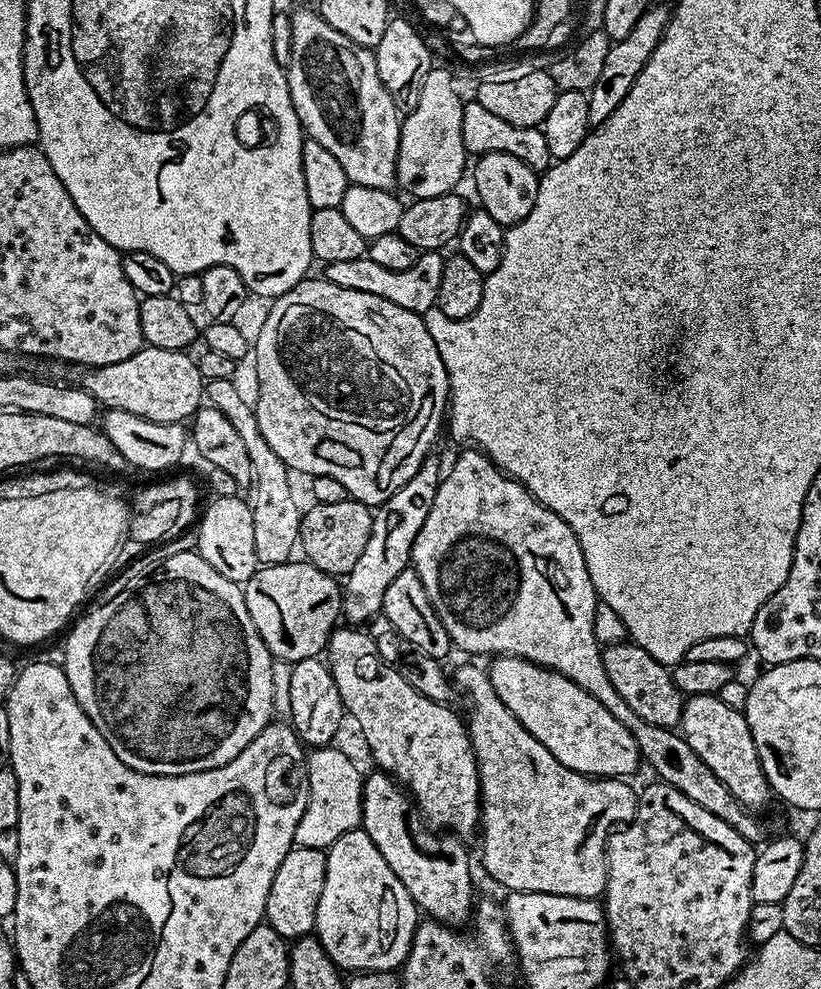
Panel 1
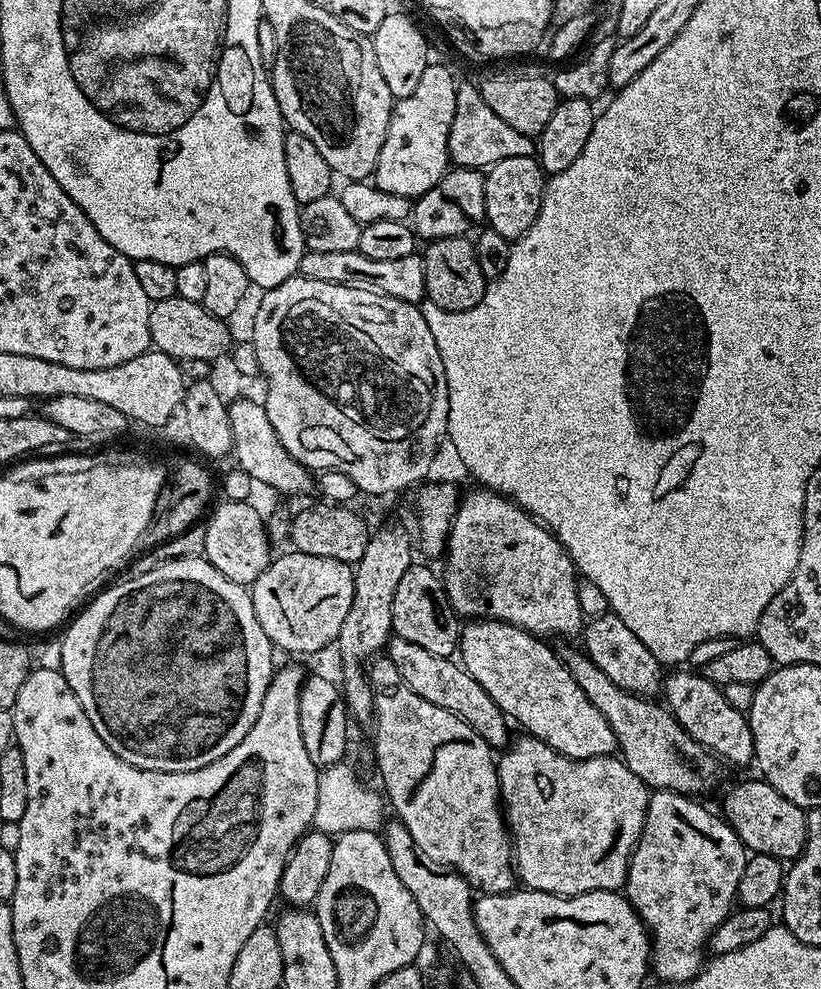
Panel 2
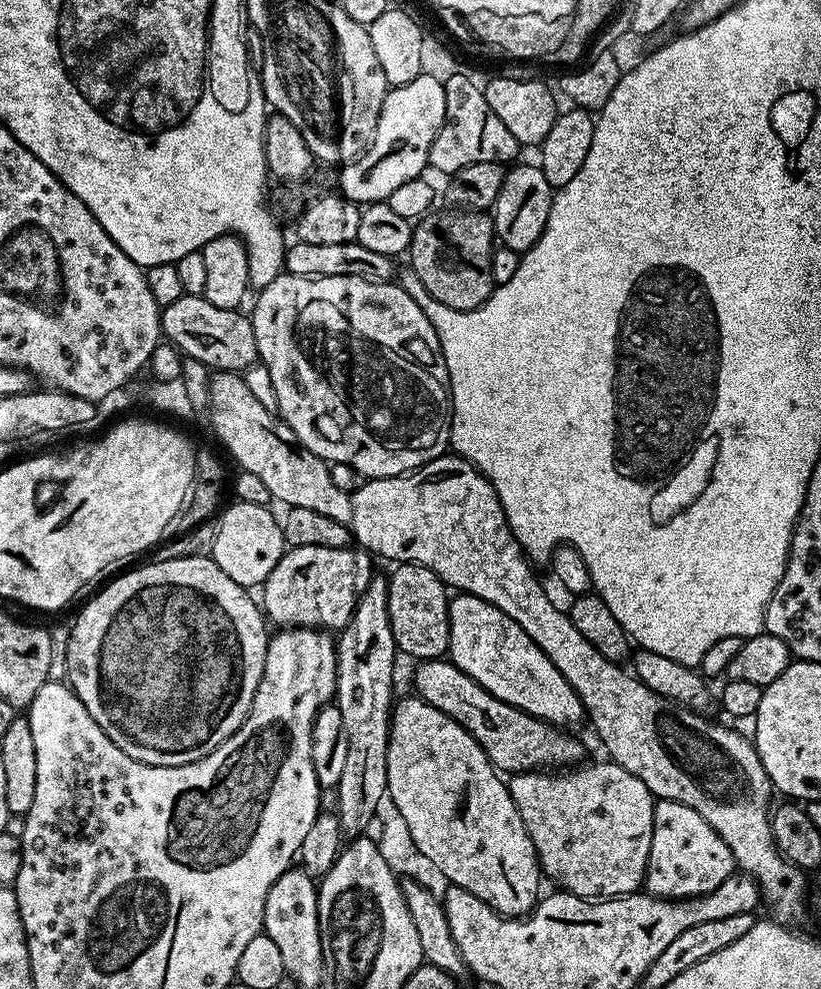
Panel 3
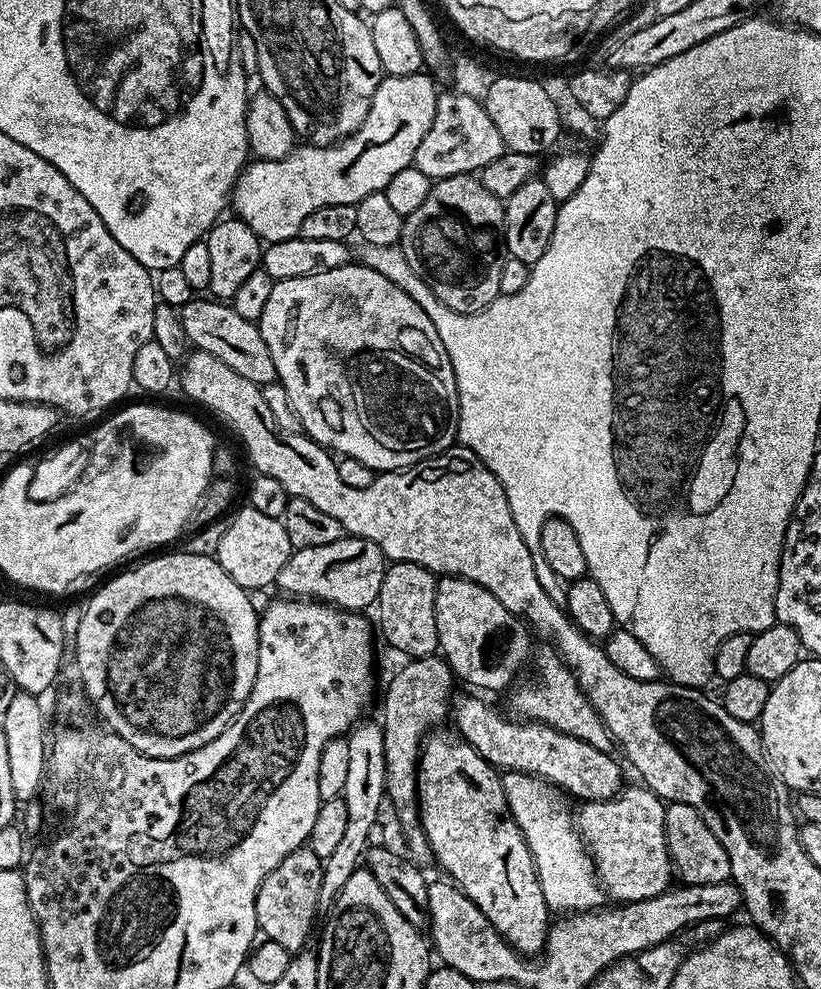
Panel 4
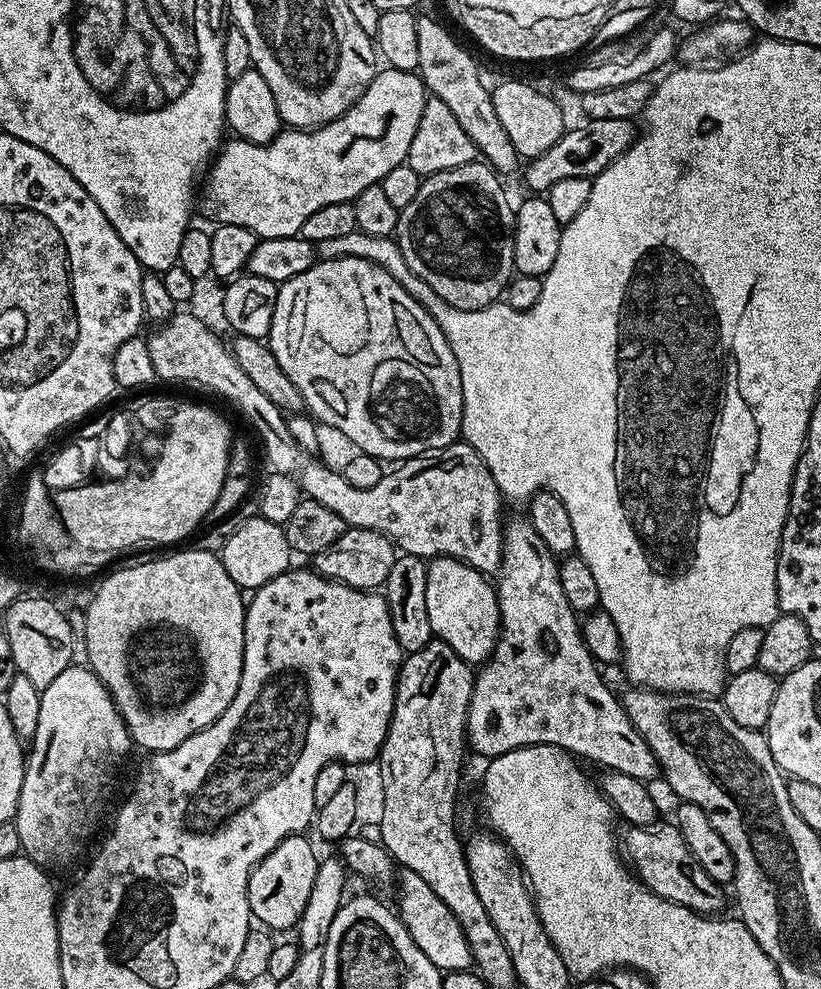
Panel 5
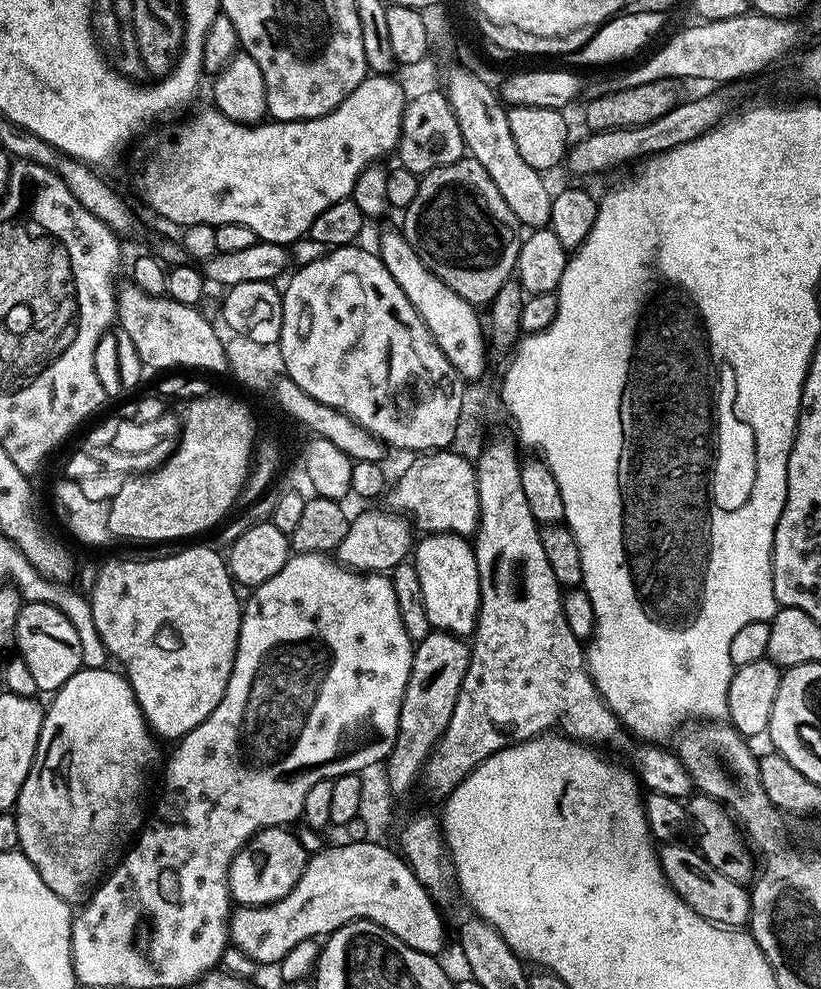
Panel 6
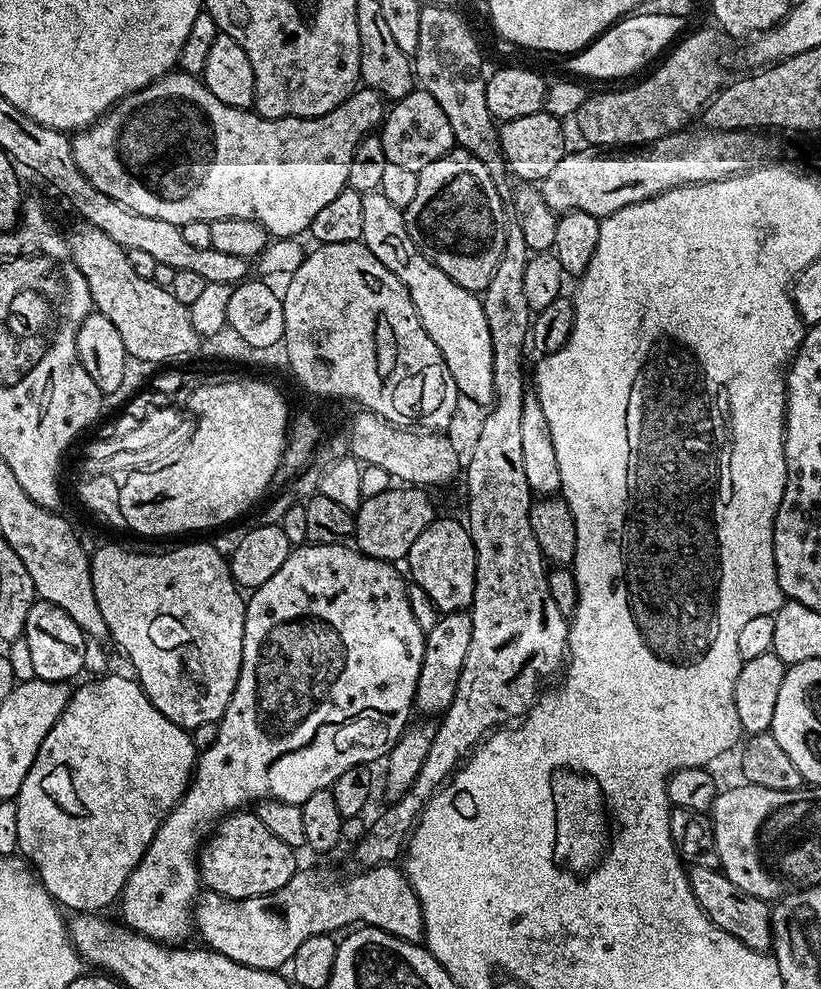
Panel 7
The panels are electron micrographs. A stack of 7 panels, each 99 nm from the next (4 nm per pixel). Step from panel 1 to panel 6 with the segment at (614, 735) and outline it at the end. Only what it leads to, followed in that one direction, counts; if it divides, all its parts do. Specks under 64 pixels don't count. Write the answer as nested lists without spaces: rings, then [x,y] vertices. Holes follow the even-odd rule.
[[[449,532],[424,534],[415,541],[414,563],[422,586],[426,618],[433,629],[461,638],[471,637],[480,613],[480,579],[475,547],[465,537]]]

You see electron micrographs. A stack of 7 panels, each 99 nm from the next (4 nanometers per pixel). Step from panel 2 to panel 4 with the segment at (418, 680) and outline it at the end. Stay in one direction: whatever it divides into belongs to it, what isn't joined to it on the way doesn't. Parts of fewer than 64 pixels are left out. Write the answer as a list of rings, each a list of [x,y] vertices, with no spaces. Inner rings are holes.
[[[457,695],[450,708],[450,716],[453,721],[456,719],[457,730],[455,731],[459,739],[466,741],[474,750],[478,750],[478,754],[482,754],[482,758],[486,758],[486,762],[490,762],[497,770],[537,776],[540,780],[548,781],[553,788],[563,790],[569,797],[577,796],[577,801],[580,802],[609,800],[625,787],[626,781],[624,781],[623,774],[620,773],[621,761],[611,760],[608,752],[598,750],[598,746],[590,746],[590,742],[582,742],[582,738],[562,734],[562,730],[554,730],[545,724],[525,722],[520,718],[507,720],[494,705],[483,704],[476,696]]]

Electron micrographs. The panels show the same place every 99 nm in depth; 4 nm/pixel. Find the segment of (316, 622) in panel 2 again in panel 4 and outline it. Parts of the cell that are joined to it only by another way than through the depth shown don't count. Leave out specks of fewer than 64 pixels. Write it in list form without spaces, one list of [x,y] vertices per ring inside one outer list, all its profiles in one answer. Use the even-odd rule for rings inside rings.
[[[346,534],[338,542],[326,542],[326,546],[295,549],[282,566],[275,587],[292,598],[319,600],[346,612],[363,613],[380,599],[385,567],[386,557],[374,542]]]

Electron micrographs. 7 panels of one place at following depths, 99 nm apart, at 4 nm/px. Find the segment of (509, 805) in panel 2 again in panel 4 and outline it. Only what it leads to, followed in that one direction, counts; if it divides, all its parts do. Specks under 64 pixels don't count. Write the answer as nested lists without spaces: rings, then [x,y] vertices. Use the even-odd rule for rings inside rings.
[[[628,786],[614,798],[589,800],[579,807],[580,812],[578,808],[574,816],[576,830],[596,865],[603,891],[616,899],[613,901],[633,904],[654,898],[673,887],[674,869],[664,829],[665,801],[649,788]]]

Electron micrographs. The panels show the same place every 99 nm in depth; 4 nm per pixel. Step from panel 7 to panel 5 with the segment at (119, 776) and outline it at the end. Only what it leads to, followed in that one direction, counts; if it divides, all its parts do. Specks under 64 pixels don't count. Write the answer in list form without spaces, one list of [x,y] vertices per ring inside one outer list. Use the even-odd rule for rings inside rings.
[[[70,666],[62,670],[62,674],[58,674],[58,678],[50,682],[50,686],[43,688],[38,706],[38,730],[34,732],[30,741],[30,751],[27,753],[24,765],[24,781],[14,817],[14,822],[18,826],[18,838],[23,855],[45,870],[53,870],[52,868],[60,868],[63,864],[70,863],[83,850],[84,843],[95,834],[96,823],[100,820],[100,807],[104,804],[104,791],[107,790],[108,783],[111,782],[112,775],[116,772],[116,767],[127,758],[128,751],[133,751],[133,748],[132,735],[128,732],[122,714],[116,709],[116,704],[112,701],[112,696],[106,690],[104,683],[93,674],[91,668]]]

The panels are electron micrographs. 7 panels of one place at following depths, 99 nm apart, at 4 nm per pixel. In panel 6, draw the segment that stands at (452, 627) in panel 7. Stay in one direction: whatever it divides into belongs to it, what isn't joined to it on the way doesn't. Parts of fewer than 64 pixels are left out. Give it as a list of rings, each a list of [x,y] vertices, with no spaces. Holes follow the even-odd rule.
[[[433,630],[425,640],[415,645],[410,678],[406,682],[406,694],[402,698],[398,718],[398,734],[386,761],[389,786],[393,793],[408,792],[412,783],[421,779],[424,763],[446,730],[450,714],[454,714],[454,702],[458,698],[462,678],[466,678],[469,655],[469,645],[450,632]]]

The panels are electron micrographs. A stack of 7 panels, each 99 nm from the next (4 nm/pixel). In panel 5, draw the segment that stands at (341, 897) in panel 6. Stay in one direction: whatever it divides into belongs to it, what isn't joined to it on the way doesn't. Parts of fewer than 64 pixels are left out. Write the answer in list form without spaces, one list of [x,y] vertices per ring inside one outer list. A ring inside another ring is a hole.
[[[407,870],[401,871],[398,876],[398,887],[400,886],[400,908],[398,915],[400,921],[406,926],[410,938],[434,962],[434,966],[440,969],[441,973],[445,972],[463,972],[473,967],[470,946],[466,942],[466,934],[462,934],[462,926],[454,914],[450,914],[450,906],[418,878],[418,874]]]

